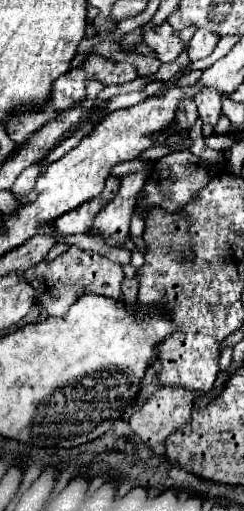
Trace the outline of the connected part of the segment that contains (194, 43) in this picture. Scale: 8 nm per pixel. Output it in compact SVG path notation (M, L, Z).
M198 29L188 42L188 56L191 62L207 58L213 52L220 37L206 29Z

